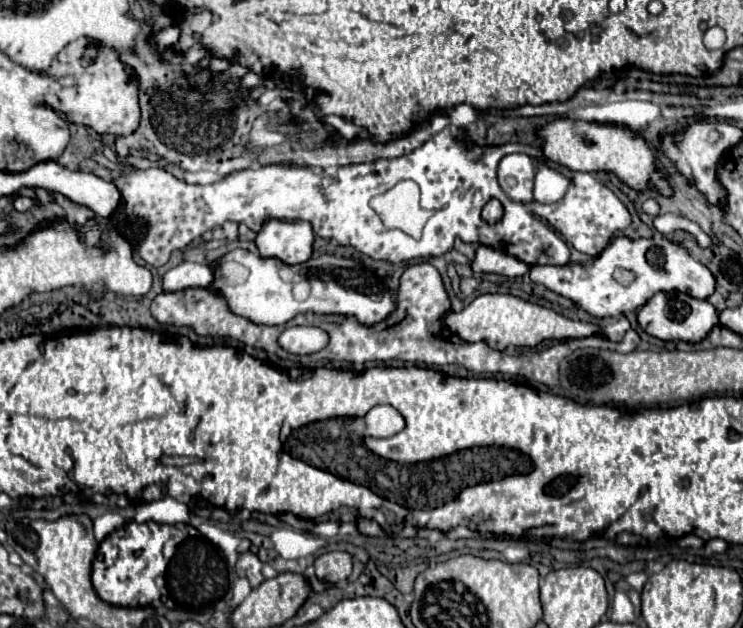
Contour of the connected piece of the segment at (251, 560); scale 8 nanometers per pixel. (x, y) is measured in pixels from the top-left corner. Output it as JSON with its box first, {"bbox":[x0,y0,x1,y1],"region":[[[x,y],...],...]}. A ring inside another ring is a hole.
{"bbox":[237,551,265,587],"region":[[[247,551],[247,553],[241,553],[241,555],[239,555],[237,575],[247,577],[249,583],[251,583],[251,587],[259,587],[259,585],[265,581],[265,577],[263,577],[263,573],[261,573],[261,567],[263,567],[263,563],[261,563],[253,553]]]}

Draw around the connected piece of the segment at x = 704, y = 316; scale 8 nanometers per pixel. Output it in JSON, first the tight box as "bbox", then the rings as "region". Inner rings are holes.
{"bbox":[637,291,719,343],"region":[[[671,291],[671,293],[657,293],[653,295],[639,311],[637,321],[641,329],[661,341],[685,341],[685,343],[699,343],[703,341],[715,325],[719,325],[719,313],[709,301],[695,299],[687,293]]]}

